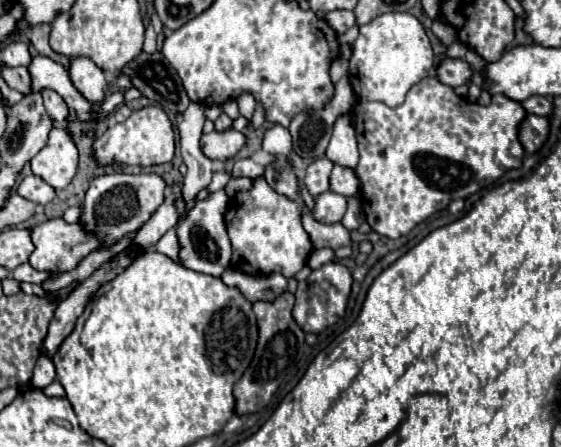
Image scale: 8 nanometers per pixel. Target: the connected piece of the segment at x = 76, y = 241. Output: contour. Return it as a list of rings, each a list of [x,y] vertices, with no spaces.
[[[62,218],[46,220],[38,226],[32,226],[30,236],[32,236],[34,252],[28,262],[36,270],[60,270],[60,272],[74,270],[90,252],[94,252],[98,248],[98,240],[94,236],[86,234],[78,222],[66,224]]]

